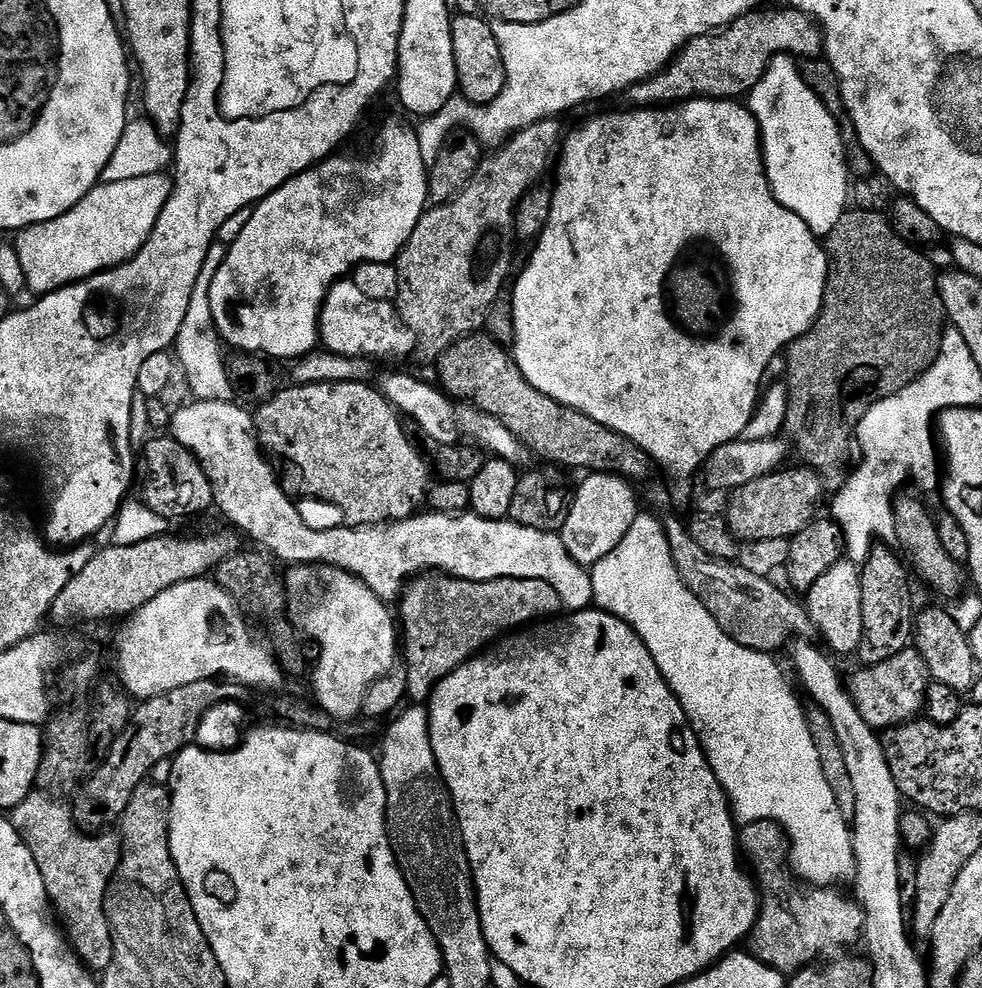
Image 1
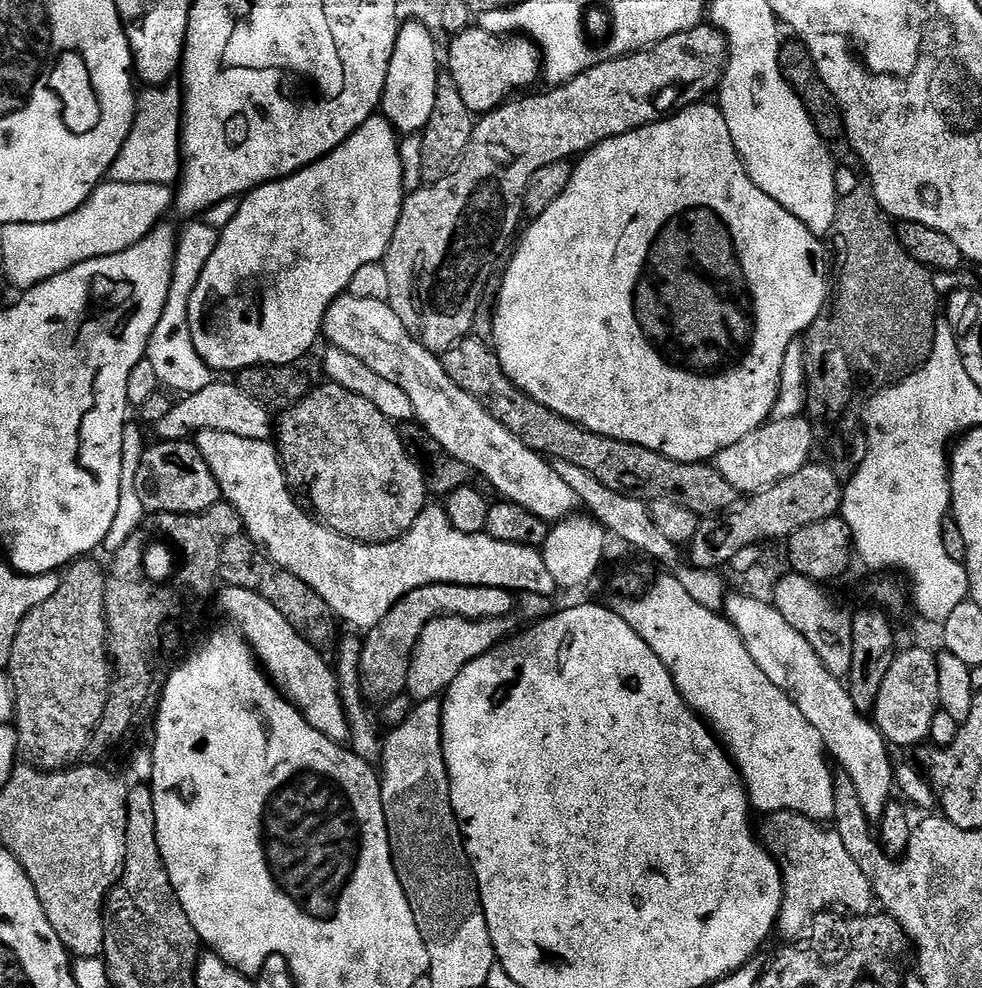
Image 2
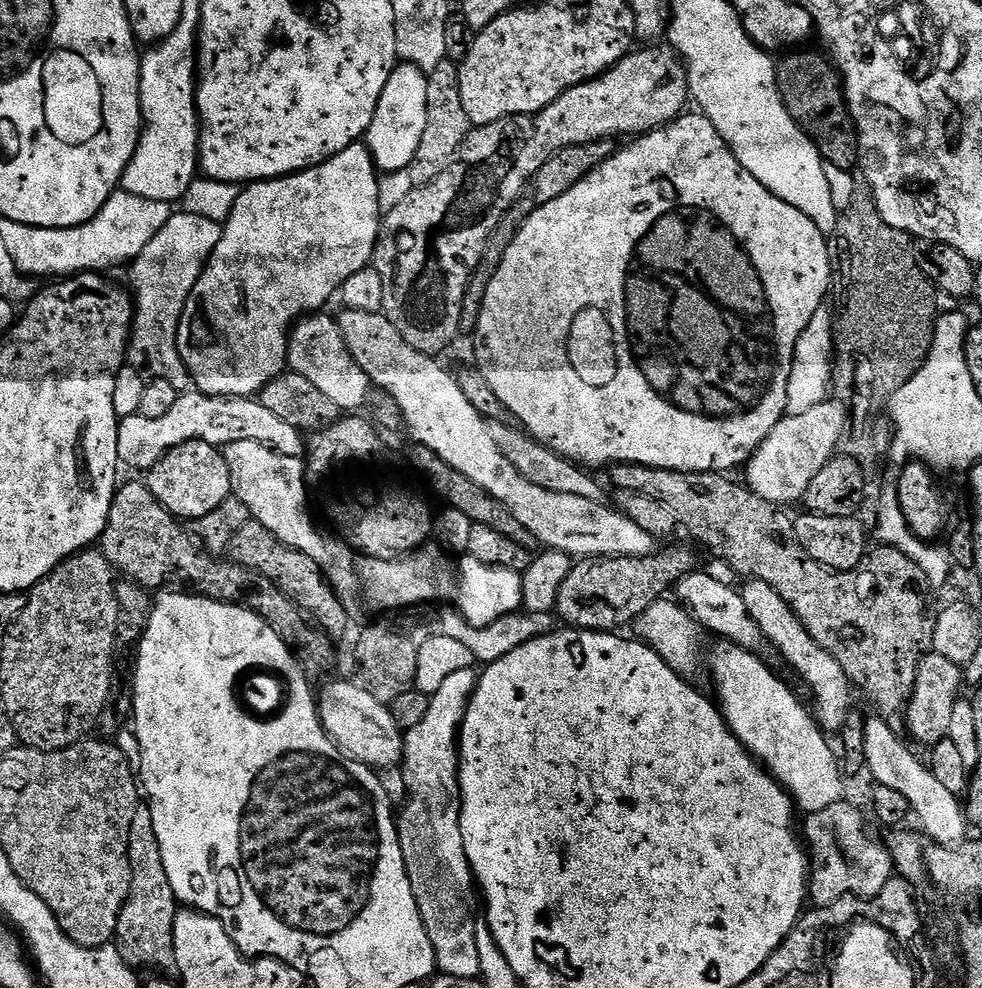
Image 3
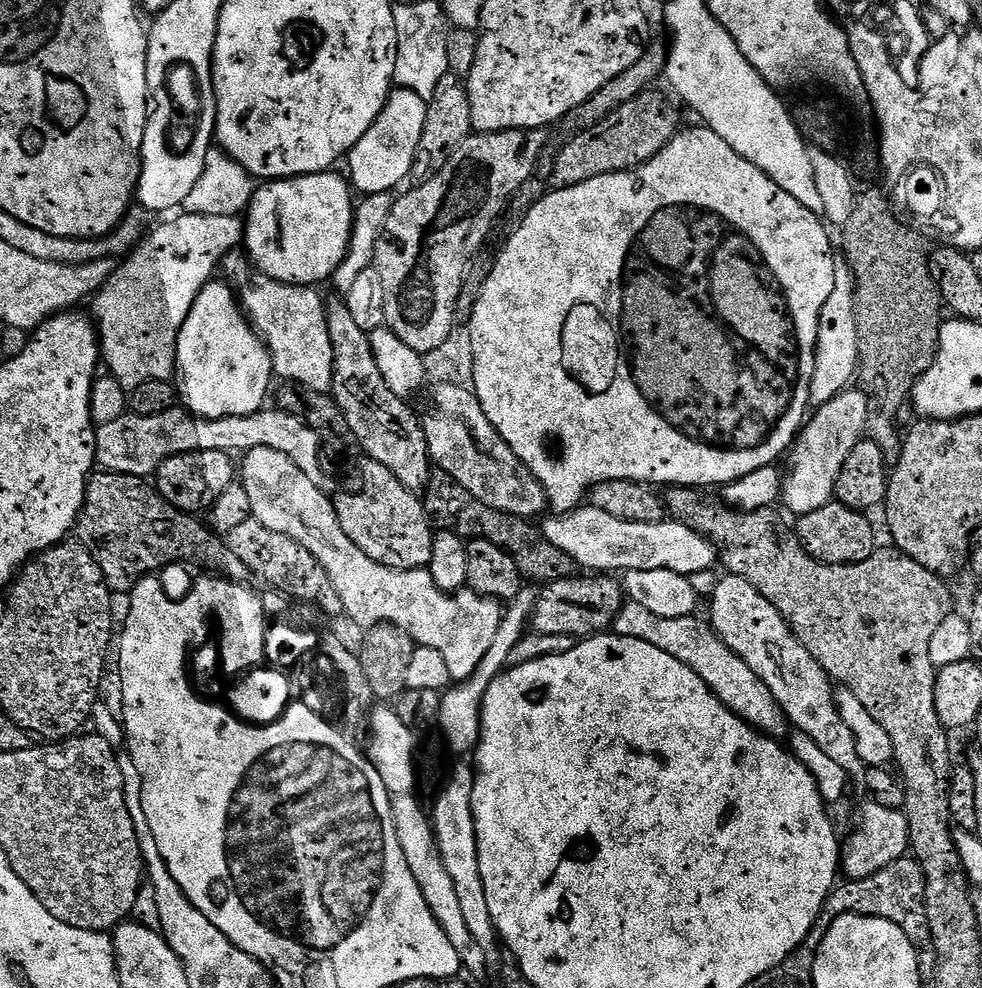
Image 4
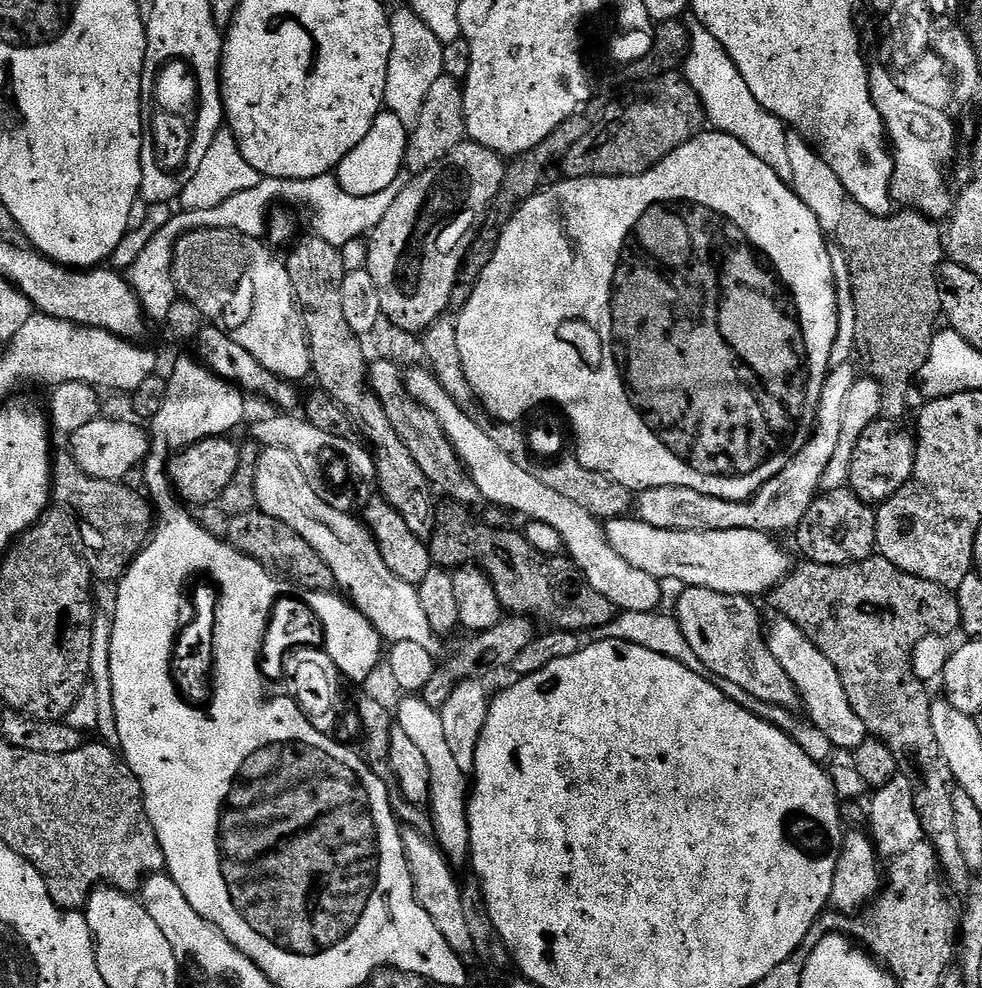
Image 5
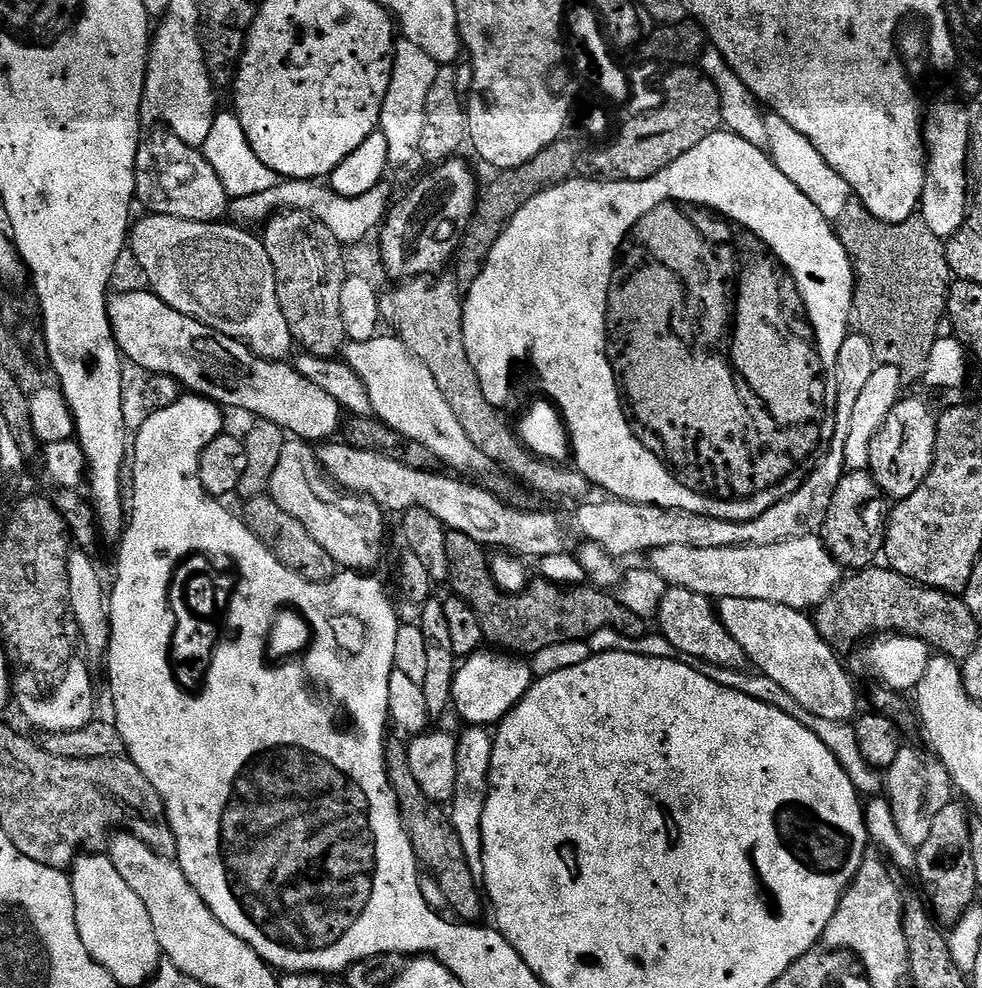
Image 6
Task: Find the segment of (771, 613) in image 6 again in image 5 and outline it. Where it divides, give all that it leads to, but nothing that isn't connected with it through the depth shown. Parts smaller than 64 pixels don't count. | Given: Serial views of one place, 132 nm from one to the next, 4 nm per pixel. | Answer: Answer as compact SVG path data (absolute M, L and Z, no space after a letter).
M776 618L772 625L767 625L766 635L770 654L778 658L778 664L782 670L786 670L793 686L798 690L807 719L818 726L826 738L830 738L833 749L855 750L862 746L862 742L870 736L869 730L862 718L854 714L854 706L850 706L842 678L838 678L838 670L834 670L830 658L826 658L826 654L822 654L822 650L818 650L818 646L814 646L814 642L810 642L810 638L806 638L806 634L802 634L802 630L798 630L798 626L789 620Z

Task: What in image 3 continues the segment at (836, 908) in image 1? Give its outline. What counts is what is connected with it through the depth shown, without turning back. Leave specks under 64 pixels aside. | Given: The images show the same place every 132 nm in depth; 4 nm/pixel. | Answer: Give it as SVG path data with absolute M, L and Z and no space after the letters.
M841 798L821 812L807 813L803 819L802 840L810 853L808 896L817 909L829 908L843 896L871 900L879 896L886 882L894 879L894 865L887 847L878 837L872 836L867 818L854 805L847 804L847 799Z

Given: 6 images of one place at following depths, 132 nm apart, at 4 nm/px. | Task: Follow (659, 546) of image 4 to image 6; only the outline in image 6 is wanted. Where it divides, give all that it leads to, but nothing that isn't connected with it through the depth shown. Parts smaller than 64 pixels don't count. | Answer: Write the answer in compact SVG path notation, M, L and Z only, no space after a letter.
M816 534L768 546L730 546L714 550L662 546L652 549L650 558L650 568L668 586L685 588L716 602L722 598L754 598L758 602L774 602L791 608L812 610L832 595L842 579L840 565Z

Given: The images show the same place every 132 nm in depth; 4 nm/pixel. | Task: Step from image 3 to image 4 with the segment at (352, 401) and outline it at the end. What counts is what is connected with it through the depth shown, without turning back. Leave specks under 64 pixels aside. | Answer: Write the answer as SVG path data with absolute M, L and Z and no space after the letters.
M240 250L229 252L222 261L222 272L224 270L229 276L225 277L238 285L238 300L248 323L268 347L268 353L272 356L273 373L281 381L328 392L332 386L332 343L325 297L320 297L315 287L283 284L268 276L260 276L257 284L252 284L248 268L250 272L250 261Z

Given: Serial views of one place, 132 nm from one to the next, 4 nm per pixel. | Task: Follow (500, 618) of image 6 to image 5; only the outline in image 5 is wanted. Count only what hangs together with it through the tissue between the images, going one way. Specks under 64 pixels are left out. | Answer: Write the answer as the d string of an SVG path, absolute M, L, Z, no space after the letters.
M441 503L437 507L436 531L433 532L430 541L432 563L435 567L455 570L476 565L483 568L484 573L492 577L492 585L496 588L496 593L504 610L529 618L541 616L546 623L552 624L548 626L562 632L579 634L591 628L606 626L606 622L616 619L618 610L610 602L610 598L598 594L598 590L594 590L594 586L590 586L590 582L580 573L580 567L567 555L540 553L534 545L527 541L523 531L503 532L503 527L493 526L483 519L480 519L481 521L472 520L471 514L468 513L471 511L463 503L444 503L448 504L443 505Z

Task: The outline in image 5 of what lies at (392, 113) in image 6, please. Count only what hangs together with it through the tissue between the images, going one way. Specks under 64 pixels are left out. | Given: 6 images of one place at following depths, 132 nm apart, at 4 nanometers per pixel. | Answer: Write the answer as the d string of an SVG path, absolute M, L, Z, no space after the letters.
M404 6L397 12L391 13L392 21L392 49L388 59L388 81L384 91L384 102L387 111L398 114L406 125L415 125L418 114L426 102L426 94L430 94L430 86L438 82L440 76L445 75L444 52L445 45L440 39L422 22L417 12L411 7Z

